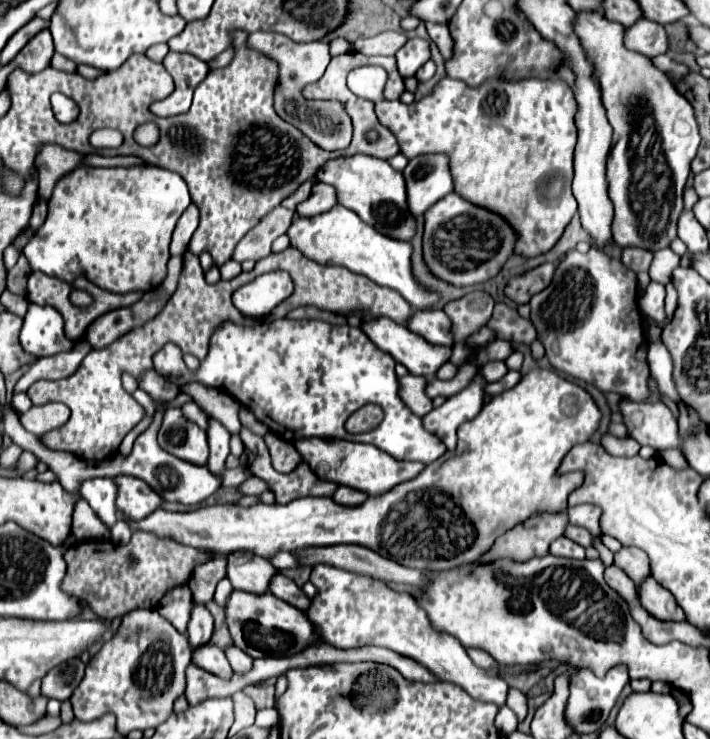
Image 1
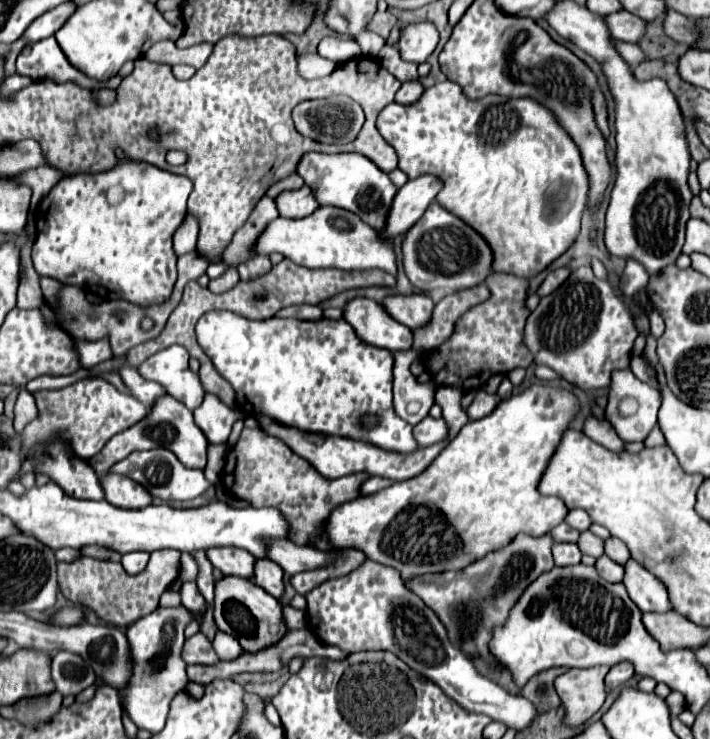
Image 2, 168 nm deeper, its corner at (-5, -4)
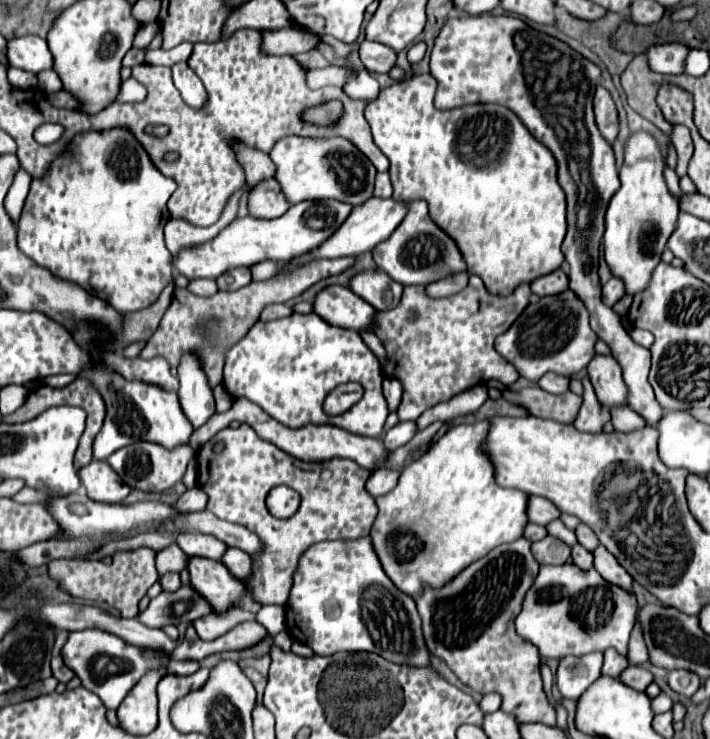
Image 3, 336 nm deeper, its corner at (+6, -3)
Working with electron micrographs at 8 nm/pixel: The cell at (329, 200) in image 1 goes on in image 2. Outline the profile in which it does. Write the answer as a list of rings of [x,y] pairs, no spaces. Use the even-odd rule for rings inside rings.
[[[303,186],[299,190],[287,190],[275,198],[275,206],[283,218],[303,218],[311,214],[319,204],[313,192]]]

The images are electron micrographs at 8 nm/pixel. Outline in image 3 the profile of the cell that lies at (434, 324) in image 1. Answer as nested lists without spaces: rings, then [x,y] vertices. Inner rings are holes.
[[[364,271],[352,277],[350,289],[378,311],[388,311],[400,303],[404,285],[396,283],[382,271]]]

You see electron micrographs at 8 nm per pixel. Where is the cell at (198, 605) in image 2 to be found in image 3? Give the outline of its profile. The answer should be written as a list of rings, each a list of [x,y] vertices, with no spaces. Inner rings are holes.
[[[166,573],[162,579],[160,579],[160,585],[164,591],[178,591],[180,589],[180,575],[178,573]]]

